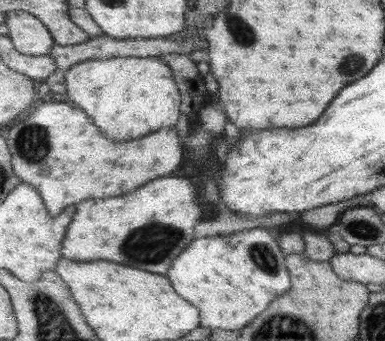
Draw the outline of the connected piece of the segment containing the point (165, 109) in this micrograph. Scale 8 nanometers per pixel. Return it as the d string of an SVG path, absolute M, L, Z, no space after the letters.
M160 57L88 60L75 64L64 75L68 88L66 97L92 116L98 128L104 128L104 134L114 140L141 139L178 124L183 97L171 65Z

